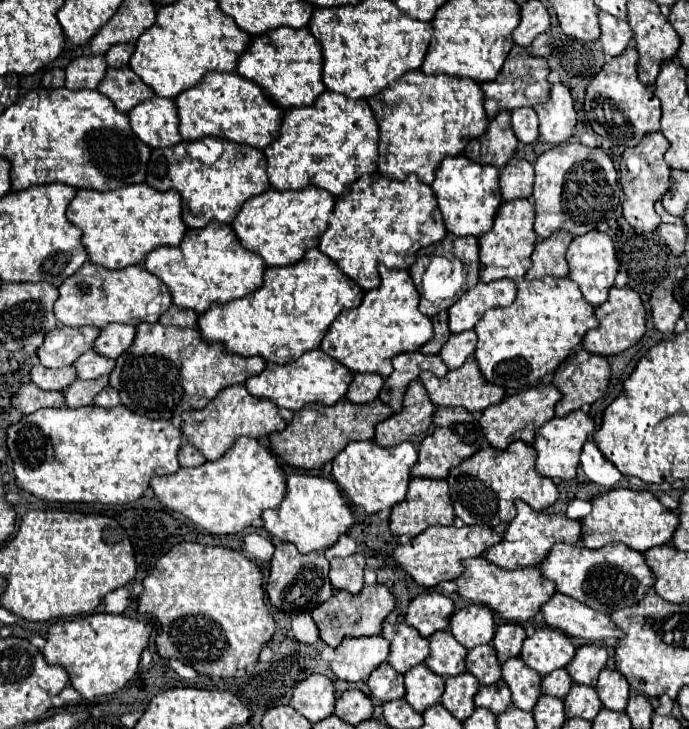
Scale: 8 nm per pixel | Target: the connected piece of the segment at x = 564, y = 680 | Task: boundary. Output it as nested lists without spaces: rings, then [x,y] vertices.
[[[559,668],[551,674],[547,674],[543,680],[541,680],[541,694],[547,694],[547,696],[557,696],[557,698],[565,698],[565,694],[569,692],[573,680],[571,676],[567,674],[565,668]]]

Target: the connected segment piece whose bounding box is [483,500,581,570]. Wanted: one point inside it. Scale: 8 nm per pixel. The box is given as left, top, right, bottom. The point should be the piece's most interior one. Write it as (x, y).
(530, 535)

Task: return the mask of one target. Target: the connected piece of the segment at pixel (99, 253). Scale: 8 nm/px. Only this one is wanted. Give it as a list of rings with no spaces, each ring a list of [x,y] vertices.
[[[129,184],[109,192],[81,188],[67,208],[67,218],[81,228],[89,260],[109,270],[141,264],[145,254],[157,246],[177,246],[187,230],[181,222],[181,196],[175,190],[157,192],[147,184]]]

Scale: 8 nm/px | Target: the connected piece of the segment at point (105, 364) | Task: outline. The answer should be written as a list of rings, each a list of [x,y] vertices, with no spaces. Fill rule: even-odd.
[[[89,350],[89,352],[81,354],[81,358],[77,358],[77,362],[73,366],[77,370],[77,378],[85,380],[85,378],[97,378],[97,376],[109,374],[115,366],[115,360],[103,358],[103,356]]]

